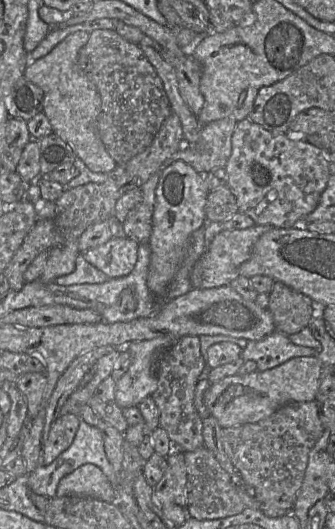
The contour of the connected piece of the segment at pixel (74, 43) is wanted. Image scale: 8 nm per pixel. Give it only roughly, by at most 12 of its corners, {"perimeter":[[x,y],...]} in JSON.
{"perimeter":[[89,33],[30,61],[53,132],[94,173],[118,165],[102,142],[101,96],[79,66]]}

